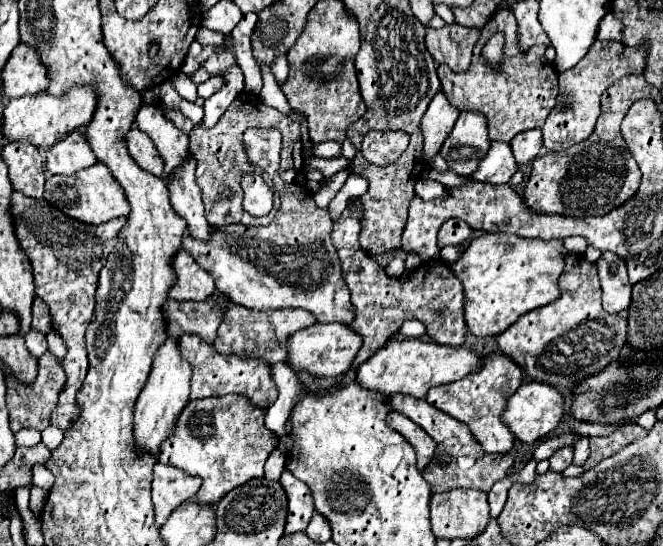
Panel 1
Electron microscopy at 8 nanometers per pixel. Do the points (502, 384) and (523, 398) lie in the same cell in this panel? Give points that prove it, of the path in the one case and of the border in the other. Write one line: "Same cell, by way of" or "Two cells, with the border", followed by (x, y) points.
Two cells, with the border (516, 439), (511, 429), (503, 422), (502, 417), (509, 398), (517, 392), (521, 384), (524, 384)

